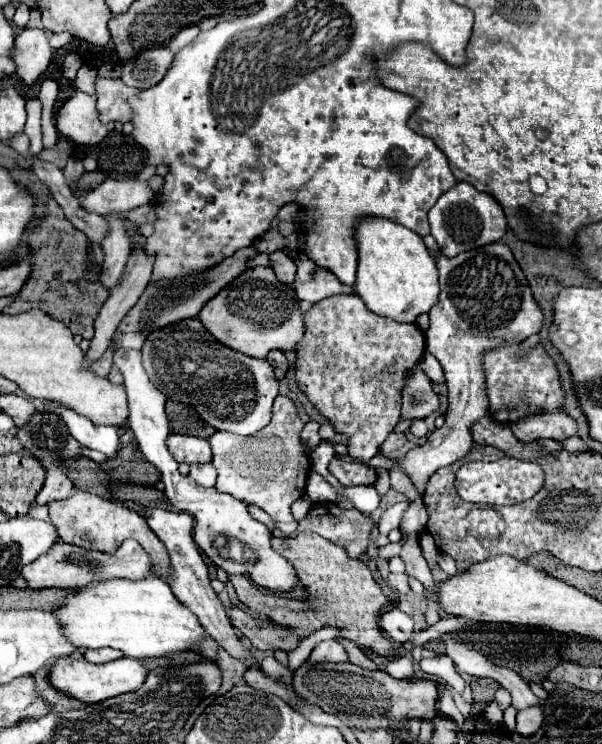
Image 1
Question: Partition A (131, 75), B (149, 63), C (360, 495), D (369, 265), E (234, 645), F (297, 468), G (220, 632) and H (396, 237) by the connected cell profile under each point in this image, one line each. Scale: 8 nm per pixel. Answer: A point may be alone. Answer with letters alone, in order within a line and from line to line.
A B
C
D H
E G
F

